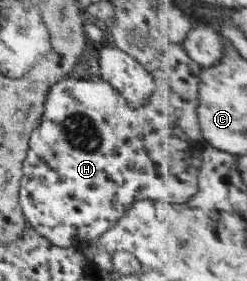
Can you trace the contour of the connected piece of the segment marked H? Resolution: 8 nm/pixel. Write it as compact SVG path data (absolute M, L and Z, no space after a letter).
M151 65L155 89L142 106L131 107L113 86L96 77L59 80L47 90L38 127L29 133L26 157L21 164L18 200L27 227L60 248L97 239L137 200L184 204L199 192L201 142L194 142L177 123L174 93Z

